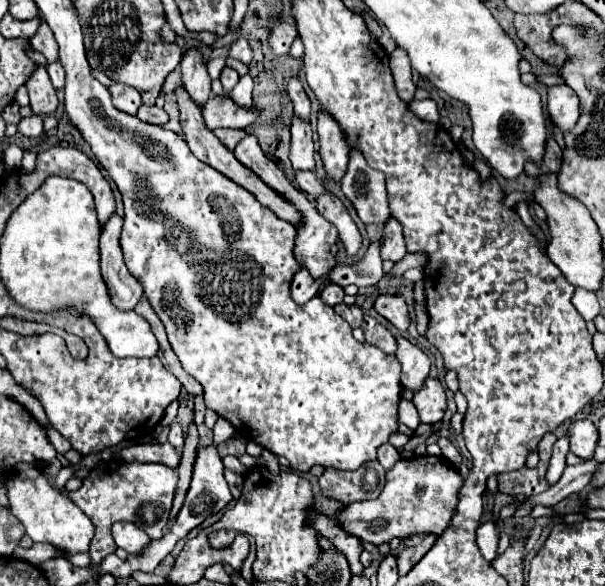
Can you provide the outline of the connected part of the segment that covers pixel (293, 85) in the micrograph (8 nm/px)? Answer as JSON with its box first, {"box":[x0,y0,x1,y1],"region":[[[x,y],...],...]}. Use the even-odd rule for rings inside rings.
{"box":[288,77,310,121],"region":[[[294,77],[288,83],[288,93],[290,93],[290,99],[294,103],[294,115],[300,117],[300,119],[304,119],[304,121],[308,121],[310,119],[310,99],[304,93],[304,87],[298,81],[298,77]]]}

